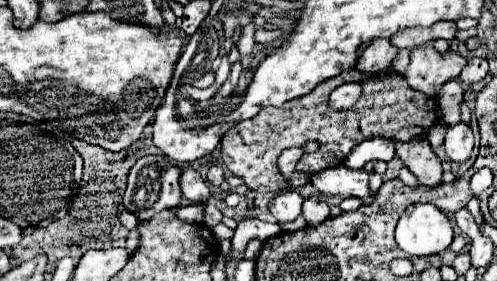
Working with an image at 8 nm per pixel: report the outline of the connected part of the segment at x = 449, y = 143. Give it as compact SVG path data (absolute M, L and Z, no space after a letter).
M462 122L456 126L448 126L446 142L444 142L444 150L446 150L448 160L462 164L470 158L472 148L474 148L474 134L472 134L470 126L466 126Z

